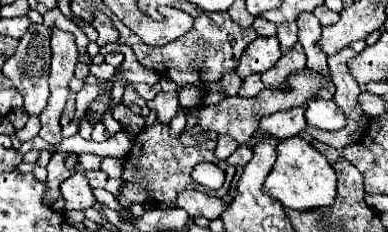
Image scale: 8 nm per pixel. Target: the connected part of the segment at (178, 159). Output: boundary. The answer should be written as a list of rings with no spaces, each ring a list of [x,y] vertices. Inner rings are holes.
[[[155,122],[151,128],[141,130],[135,140],[133,140],[133,148],[125,160],[125,170],[123,170],[123,188],[119,194],[119,202],[129,210],[129,206],[133,202],[159,202],[159,204],[167,204],[167,206],[175,206],[175,196],[181,190],[187,188],[195,188],[195,190],[203,190],[197,182],[193,182],[191,178],[191,170],[199,164],[199,162],[211,162],[221,166],[221,170],[225,172],[225,184],[221,186],[221,190],[213,190],[215,196],[223,198],[229,190],[231,178],[235,174],[235,168],[229,166],[223,160],[217,160],[211,148],[203,148],[203,146],[183,146],[179,138],[171,138],[169,136],[169,126],[161,126],[159,122]]]

